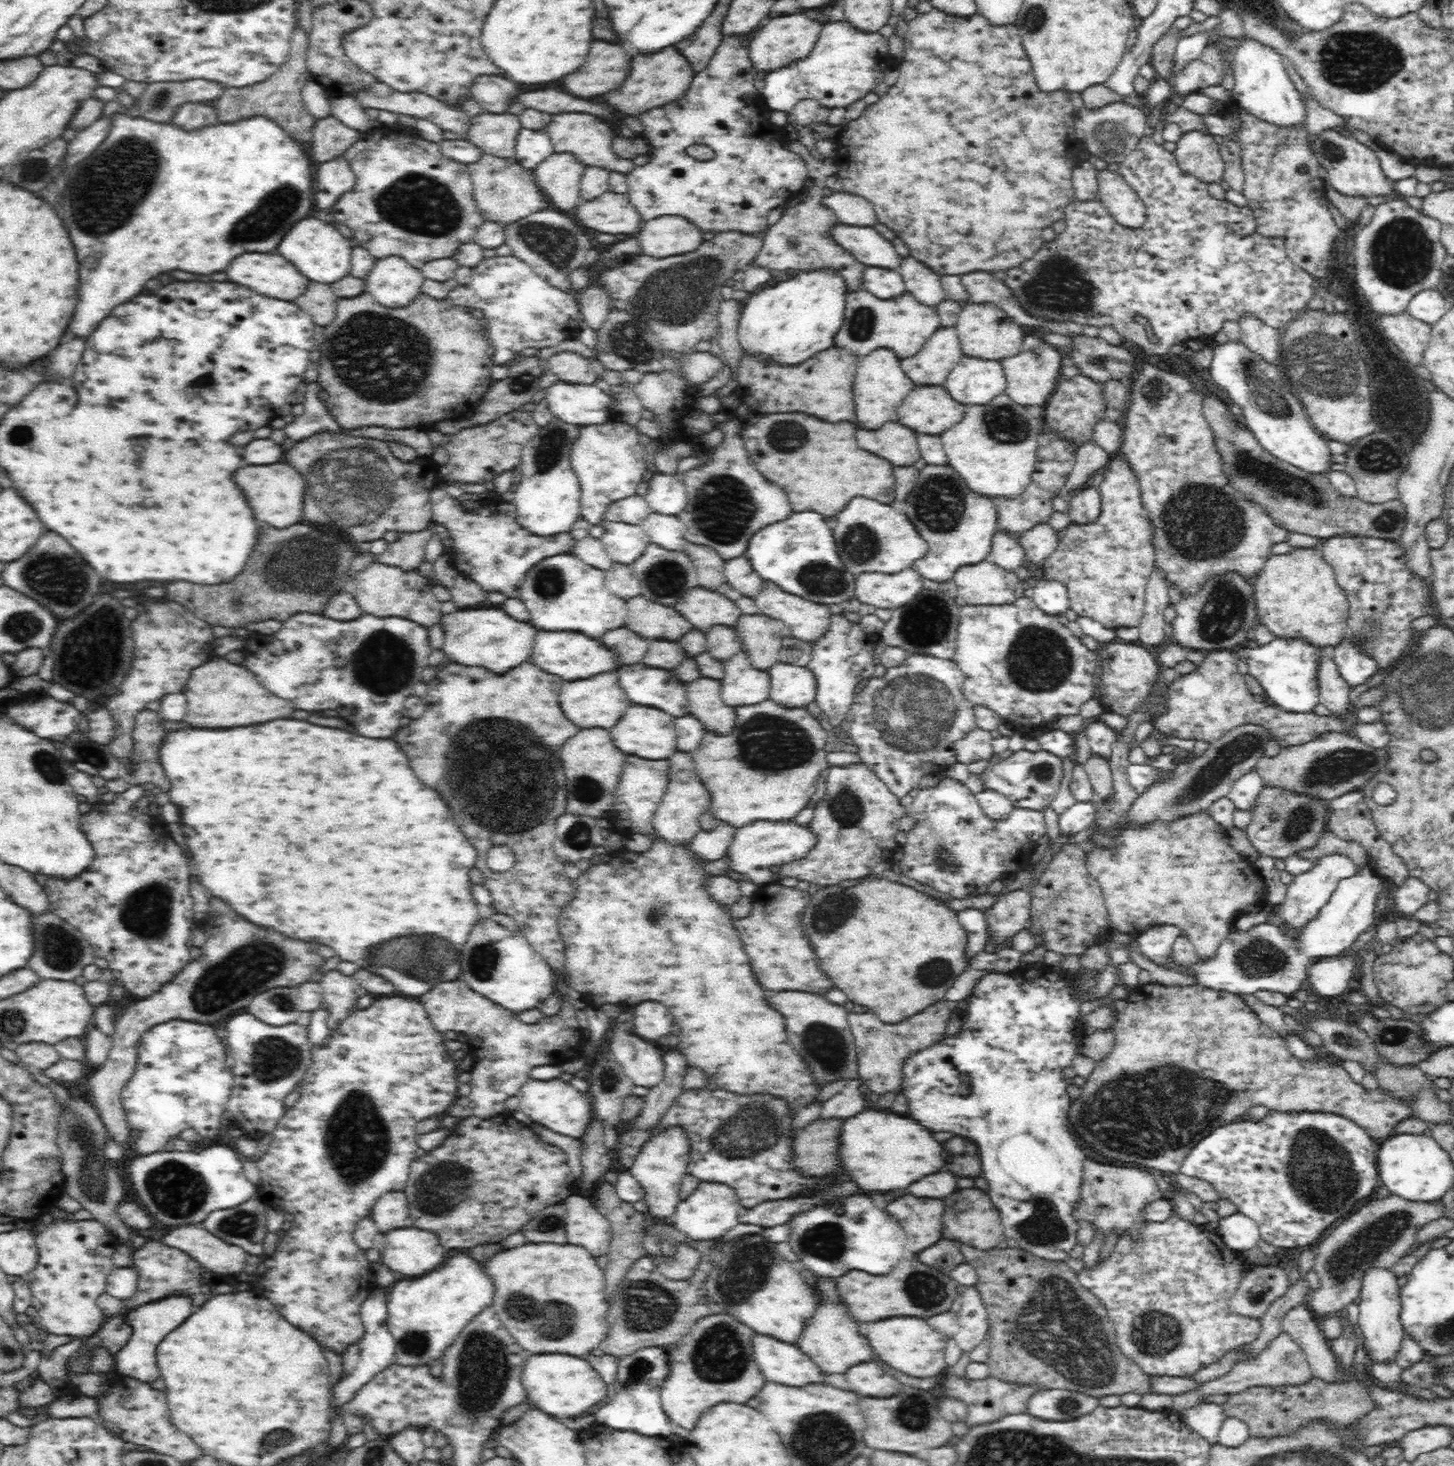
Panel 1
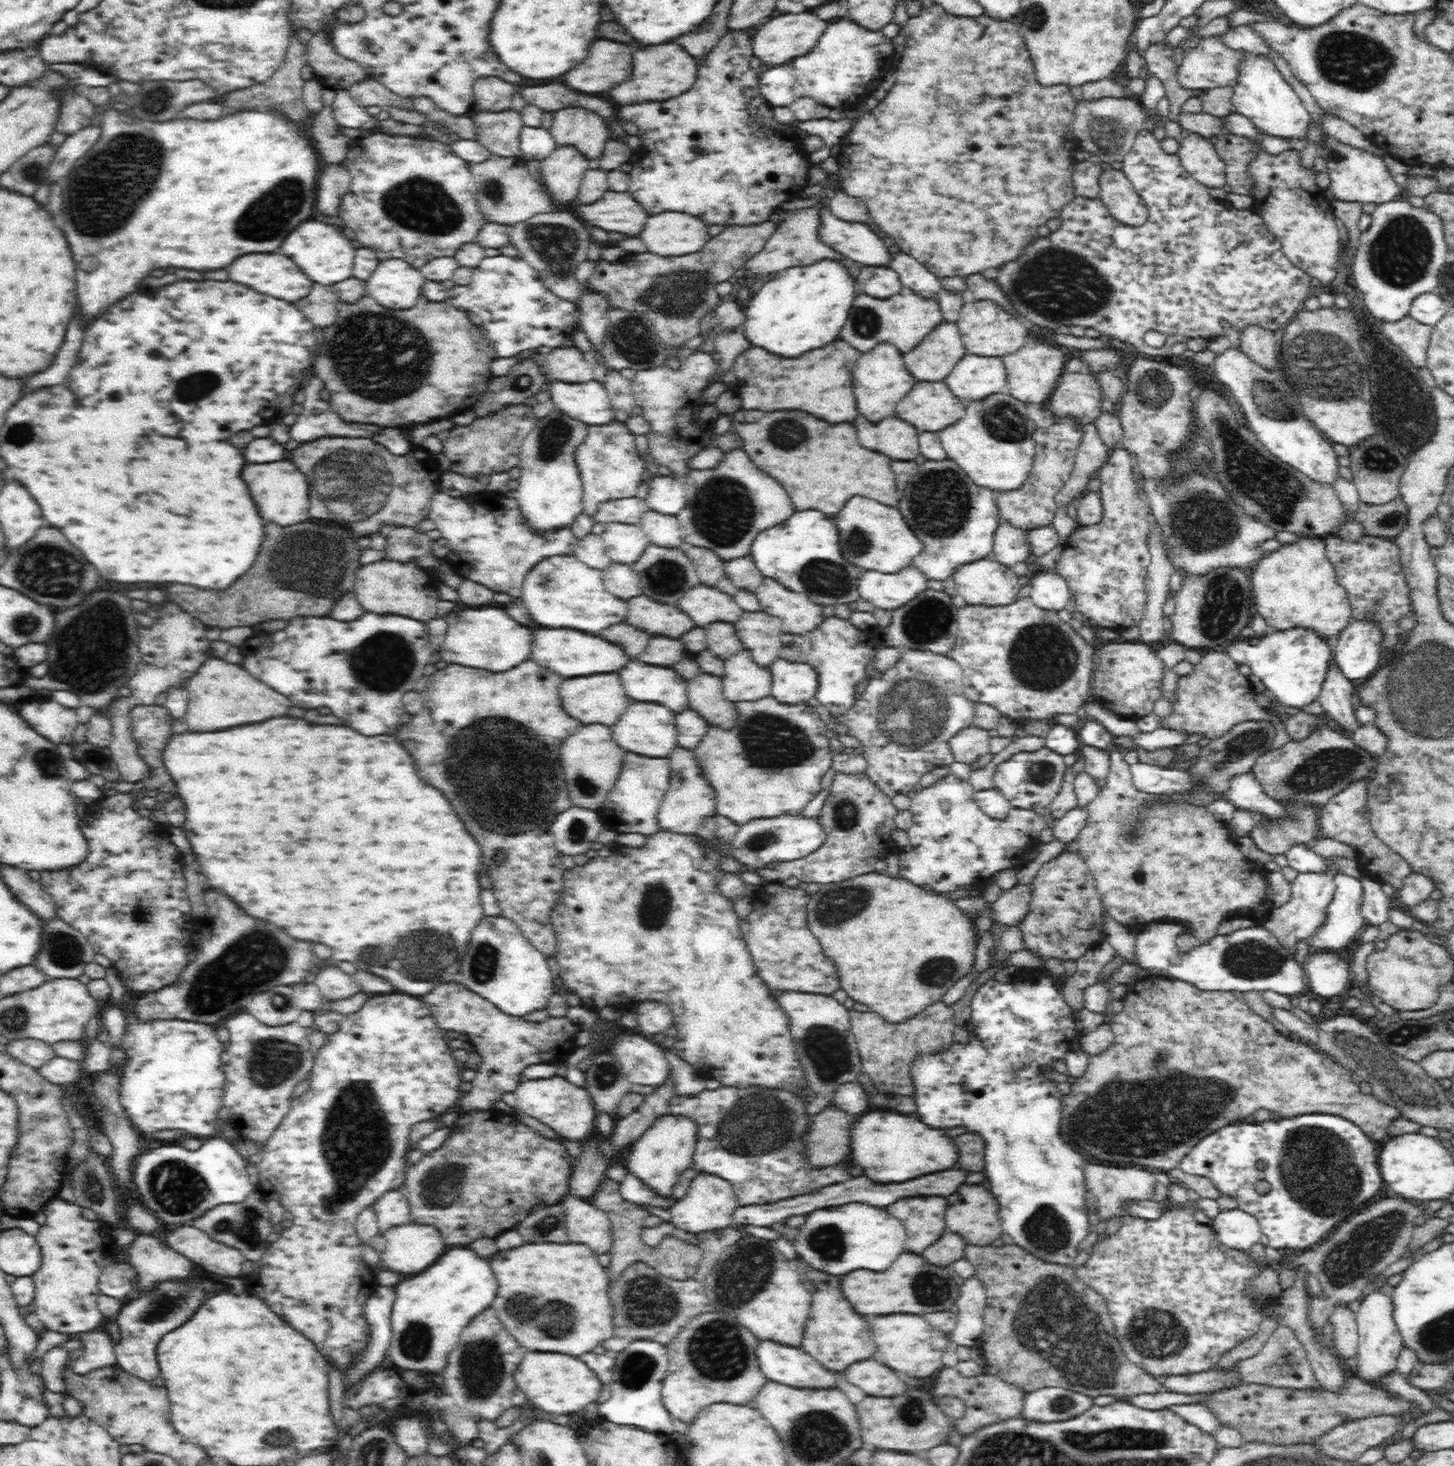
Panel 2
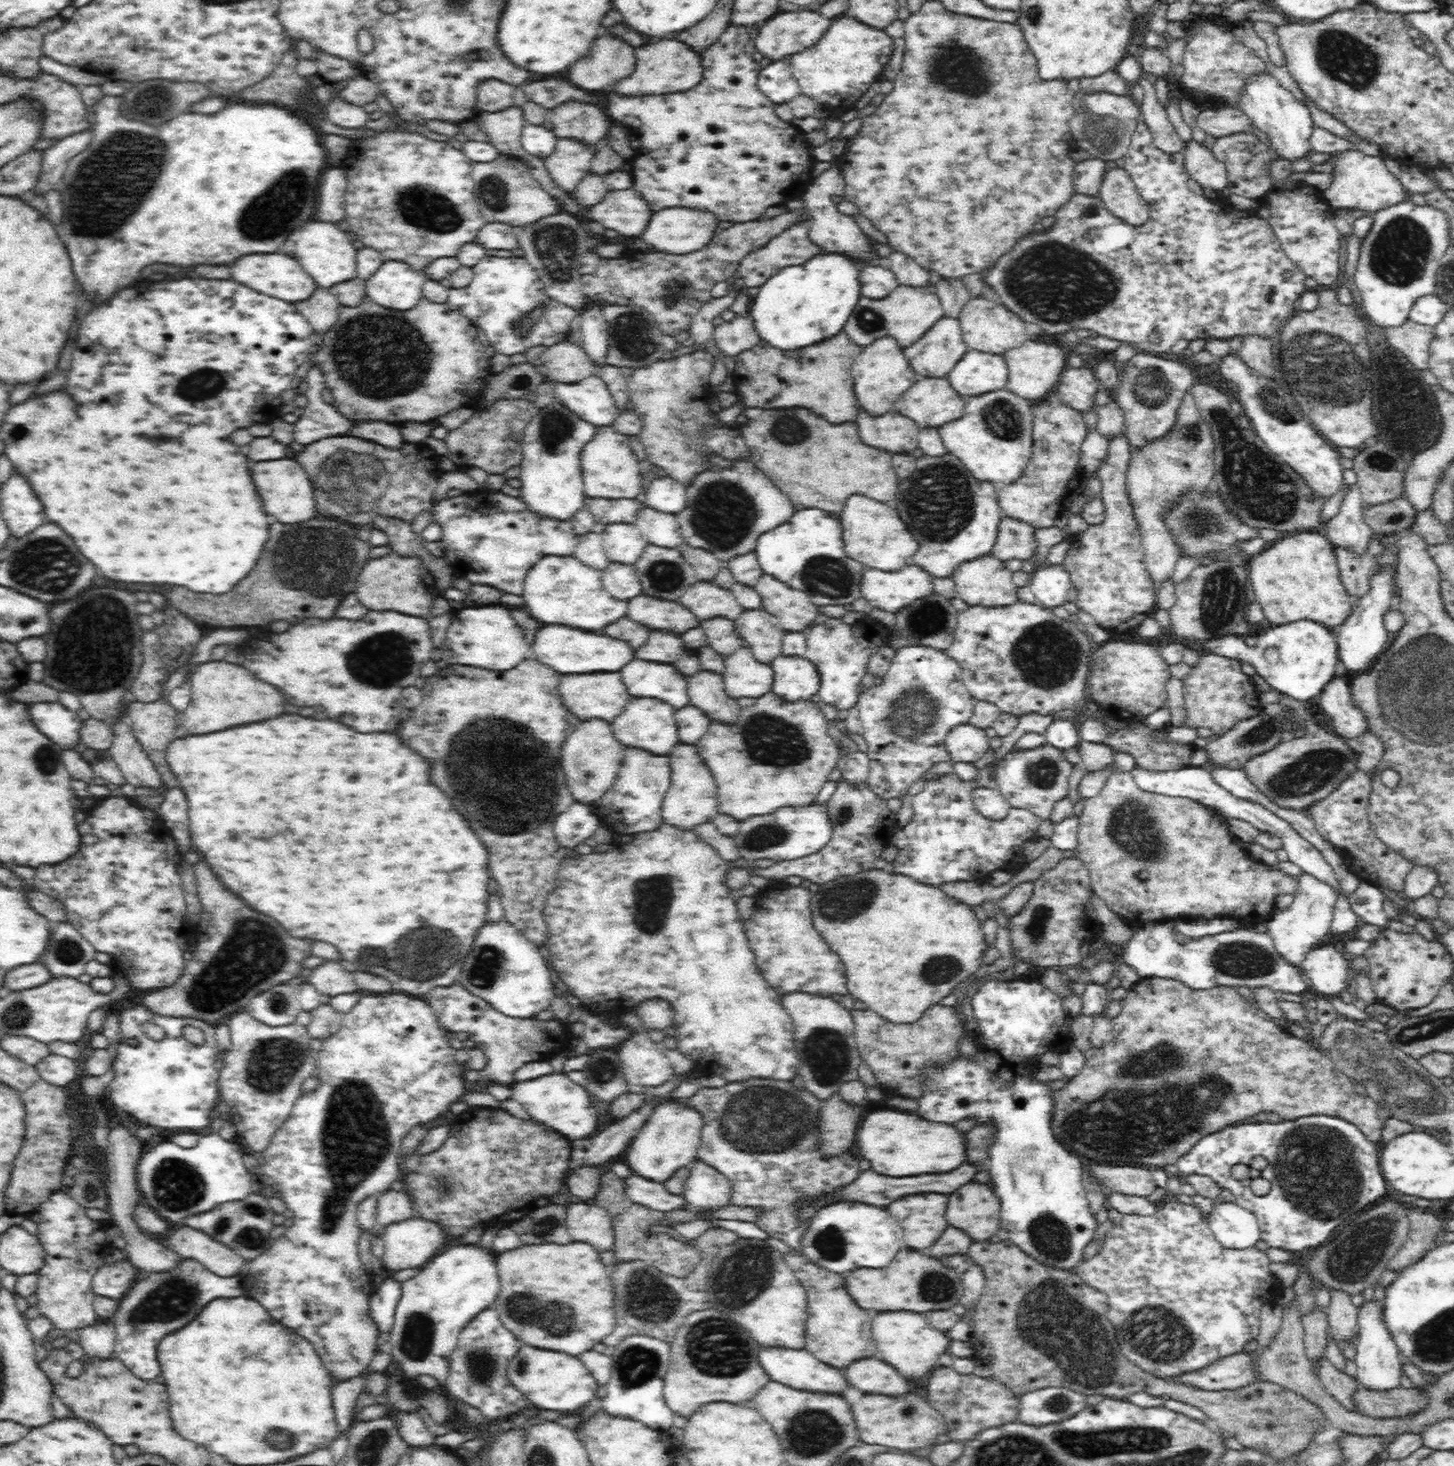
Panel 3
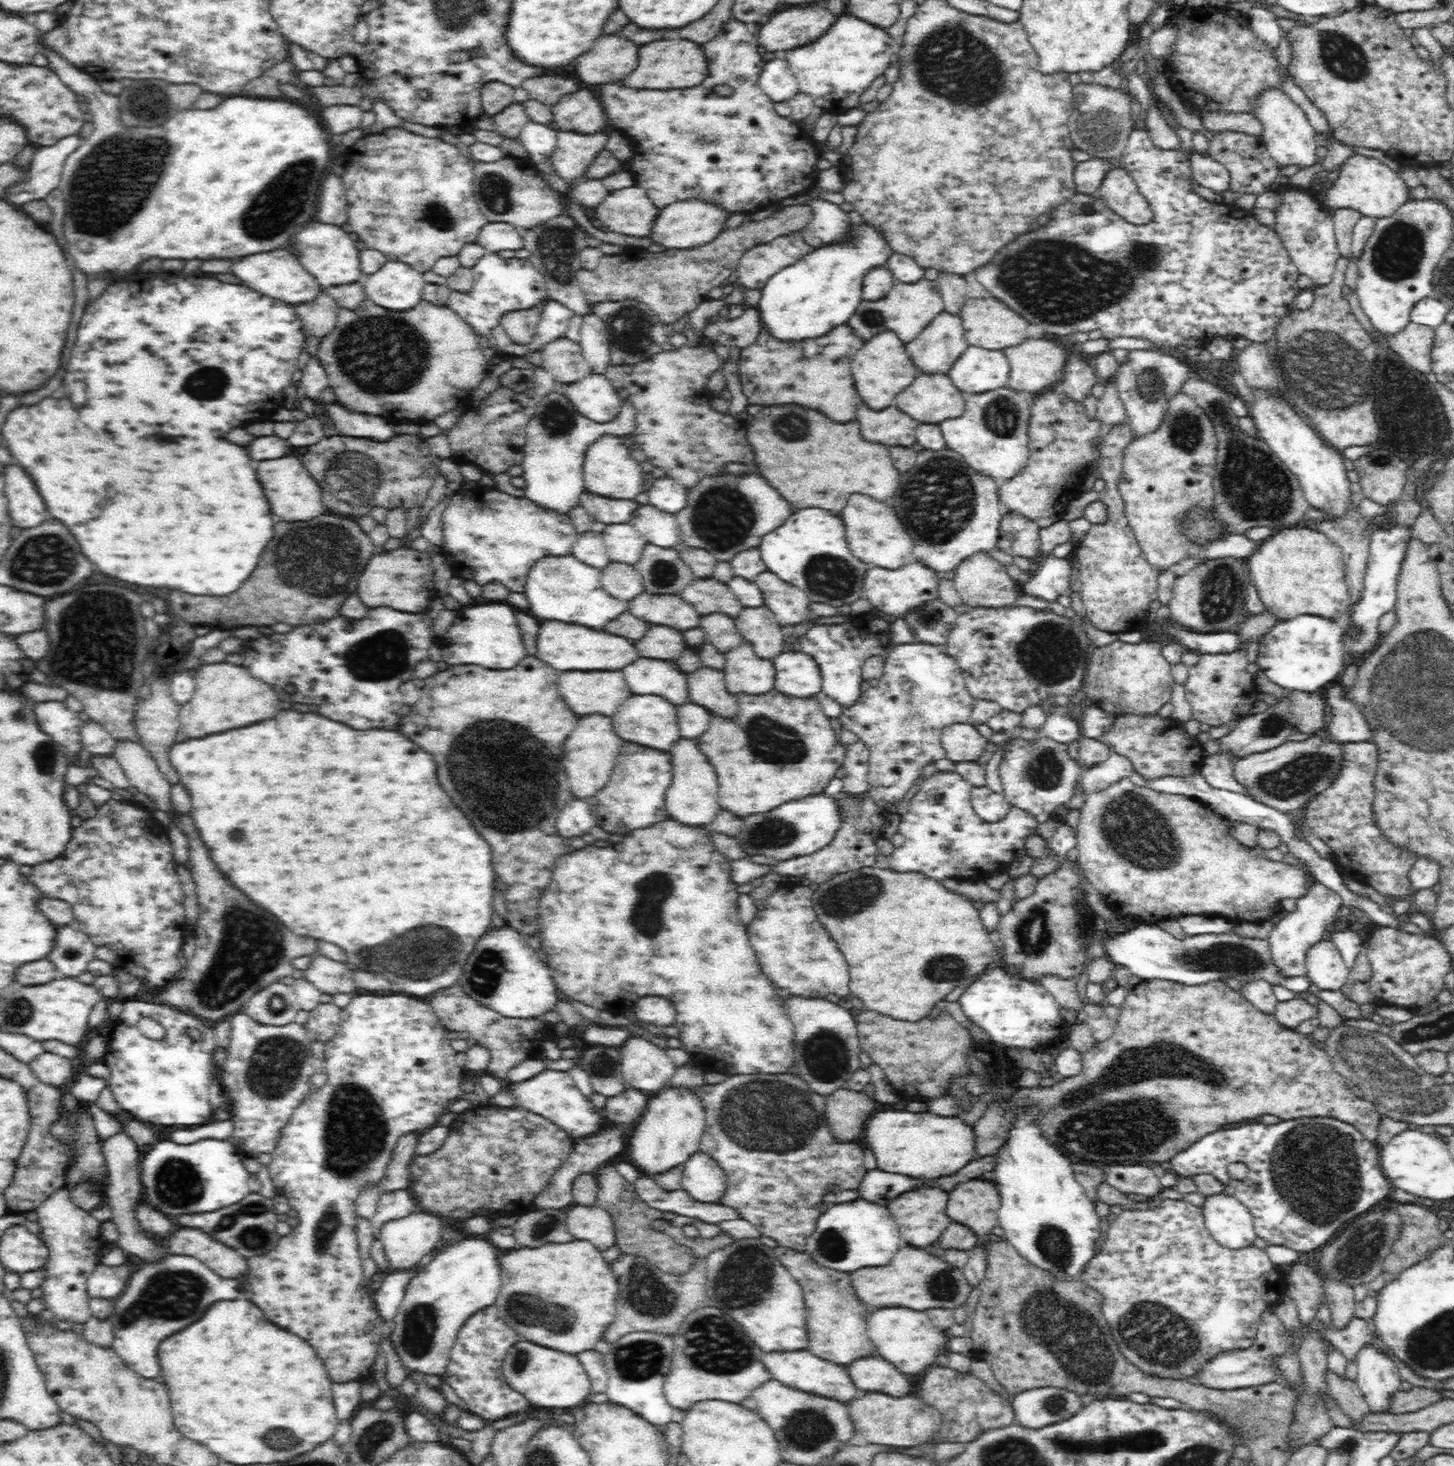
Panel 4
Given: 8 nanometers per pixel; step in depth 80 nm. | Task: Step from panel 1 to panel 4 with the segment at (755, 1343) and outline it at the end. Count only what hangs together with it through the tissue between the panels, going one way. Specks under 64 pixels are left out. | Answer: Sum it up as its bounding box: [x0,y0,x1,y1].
[762,1348,856,1402]

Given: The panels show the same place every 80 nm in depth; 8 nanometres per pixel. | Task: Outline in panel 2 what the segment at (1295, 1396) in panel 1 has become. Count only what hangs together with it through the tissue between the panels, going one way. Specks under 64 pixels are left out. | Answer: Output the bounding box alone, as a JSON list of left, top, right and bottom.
[1204,1376,1410,1444]

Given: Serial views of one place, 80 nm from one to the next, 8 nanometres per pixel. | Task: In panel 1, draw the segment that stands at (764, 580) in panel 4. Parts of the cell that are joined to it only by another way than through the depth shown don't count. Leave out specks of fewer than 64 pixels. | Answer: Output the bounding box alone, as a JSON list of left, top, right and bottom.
[756,582,831,646]

